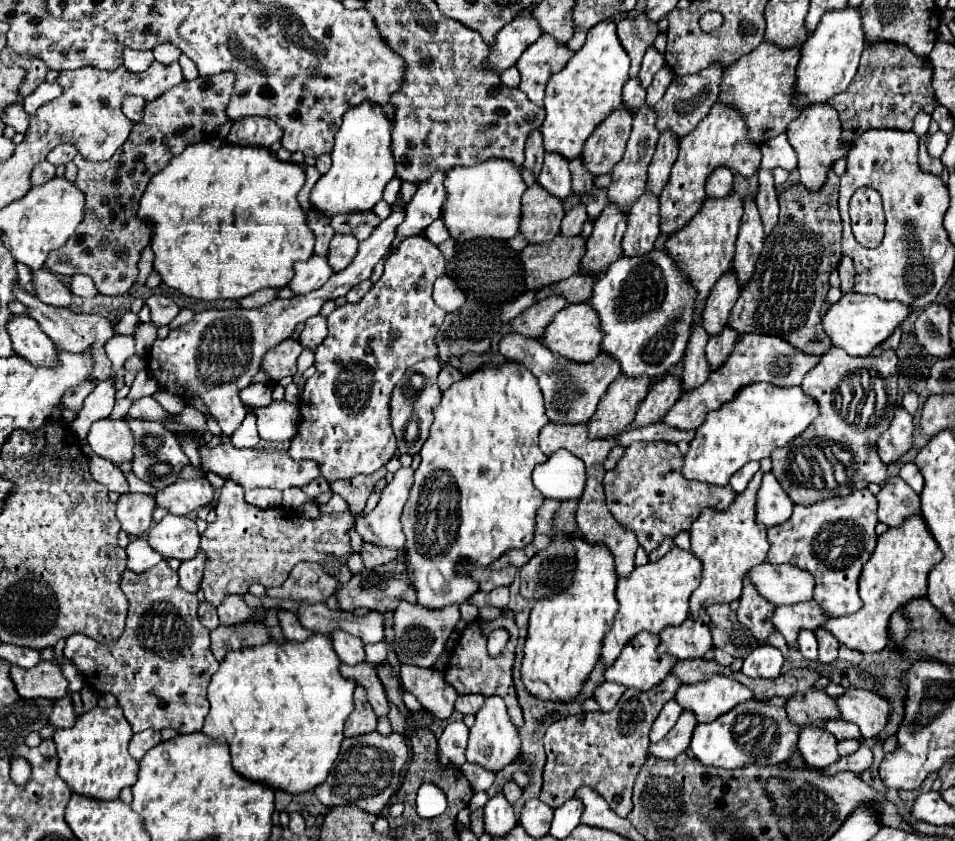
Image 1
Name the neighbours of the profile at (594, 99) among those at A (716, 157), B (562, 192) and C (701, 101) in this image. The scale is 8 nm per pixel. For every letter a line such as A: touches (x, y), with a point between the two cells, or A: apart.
A: apart
B: touches (559, 154)
C: apart

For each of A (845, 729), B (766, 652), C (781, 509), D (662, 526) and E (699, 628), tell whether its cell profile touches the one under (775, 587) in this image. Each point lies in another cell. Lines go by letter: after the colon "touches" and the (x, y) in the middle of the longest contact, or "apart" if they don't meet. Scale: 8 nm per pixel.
A: apart
B: apart
C: apart
D: apart
E: apart

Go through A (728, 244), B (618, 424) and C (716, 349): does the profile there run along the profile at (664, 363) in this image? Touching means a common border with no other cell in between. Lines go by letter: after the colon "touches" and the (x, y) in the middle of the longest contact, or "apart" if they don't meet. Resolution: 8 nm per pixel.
A: touches (686, 279)
B: touches (635, 377)
C: apart

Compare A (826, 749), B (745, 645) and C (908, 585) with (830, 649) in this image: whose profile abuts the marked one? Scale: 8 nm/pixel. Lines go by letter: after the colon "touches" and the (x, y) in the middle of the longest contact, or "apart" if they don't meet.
A: apart
B: apart
C: touches (832, 634)

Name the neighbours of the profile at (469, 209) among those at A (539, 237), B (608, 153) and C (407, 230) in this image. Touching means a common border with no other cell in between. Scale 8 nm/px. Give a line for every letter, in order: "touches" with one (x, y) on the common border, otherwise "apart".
A: touches (520, 209)
B: apart
C: touches (446, 194)

